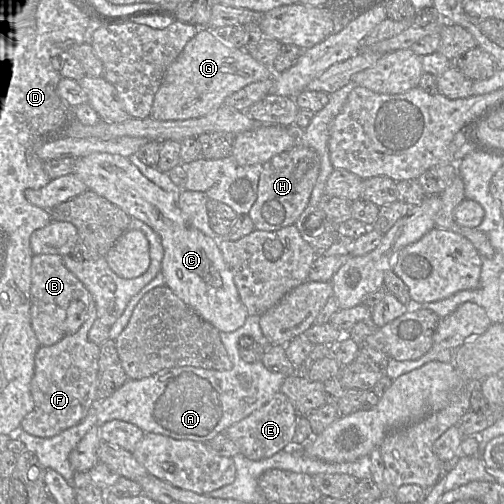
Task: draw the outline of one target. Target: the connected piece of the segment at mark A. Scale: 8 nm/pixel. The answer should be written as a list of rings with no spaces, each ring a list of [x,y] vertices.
[[[248,315],[243,326],[233,332],[219,332],[222,344],[232,362],[230,370],[214,370],[181,366],[163,369],[149,377],[142,379],[127,379],[127,381],[113,394],[102,401],[92,403],[96,408],[97,424],[102,425],[111,420],[122,420],[138,426],[144,433],[156,433],[176,440],[193,440],[208,442],[219,433],[249,416],[261,408],[280,391],[286,376],[279,372],[268,370],[260,359],[247,363],[240,358],[238,340],[241,336],[248,336],[254,340],[263,335],[259,325],[260,316]]]

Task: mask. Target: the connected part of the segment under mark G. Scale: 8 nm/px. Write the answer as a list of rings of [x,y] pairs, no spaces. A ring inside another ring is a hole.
[[[200,27],[167,68],[154,95],[149,117],[159,121],[203,117],[222,106],[230,95],[273,74],[271,67],[259,63],[244,50],[224,43],[211,29]]]

